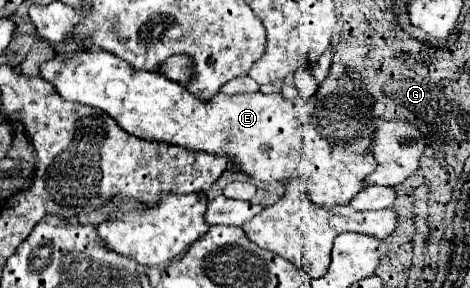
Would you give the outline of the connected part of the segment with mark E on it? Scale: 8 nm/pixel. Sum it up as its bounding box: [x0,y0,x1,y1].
[41,50,375,208]

